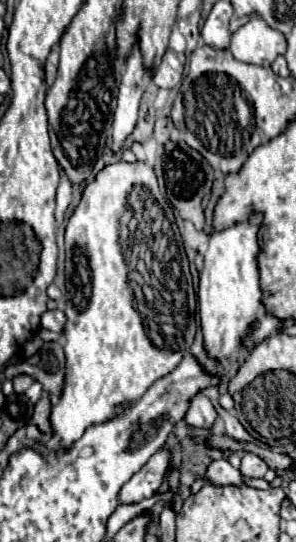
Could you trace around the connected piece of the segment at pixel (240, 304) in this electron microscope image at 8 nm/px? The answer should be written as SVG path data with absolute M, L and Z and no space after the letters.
M253 211L251 217L243 223L235 223L227 229L213 233L209 249L205 253L205 267L199 275L199 317L201 331L205 337L205 349L209 355L227 361L239 357L241 343L249 333L249 327L255 323L255 317L261 313L261 285L259 285L259 229L263 215Z

